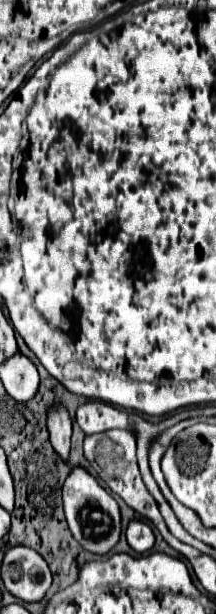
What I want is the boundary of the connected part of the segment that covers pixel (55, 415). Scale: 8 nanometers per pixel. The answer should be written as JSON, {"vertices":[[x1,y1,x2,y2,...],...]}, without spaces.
{"vertices":[[57,408,49,412,47,418,49,428,49,440,55,448,55,452,63,458,63,462,69,462,69,450,71,450,71,418,65,408]]}

